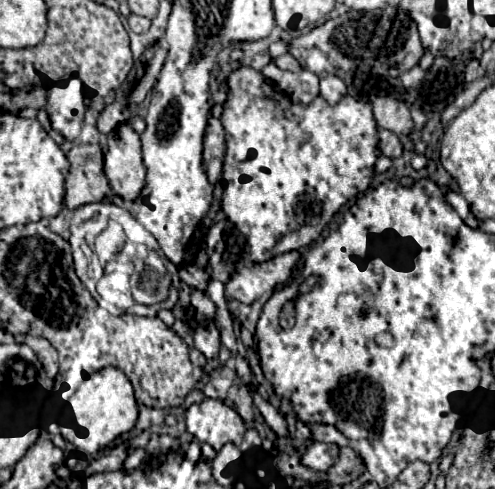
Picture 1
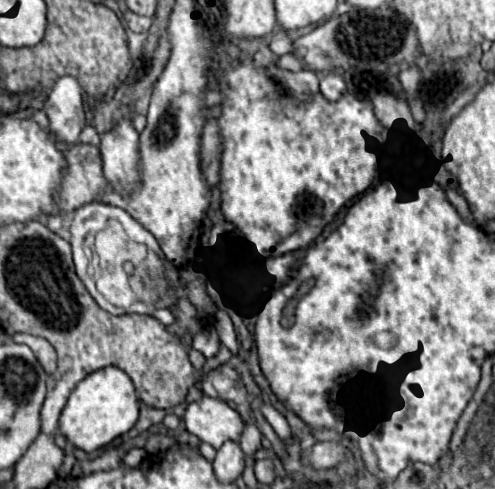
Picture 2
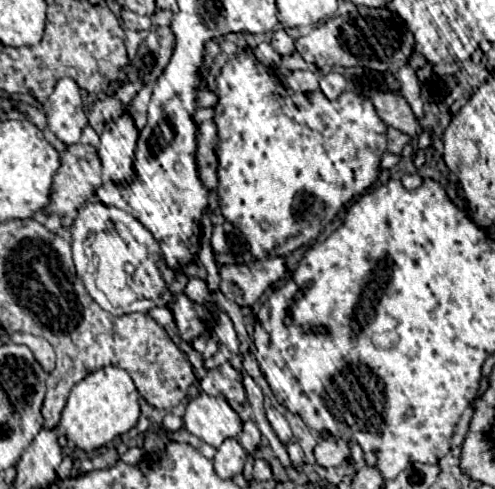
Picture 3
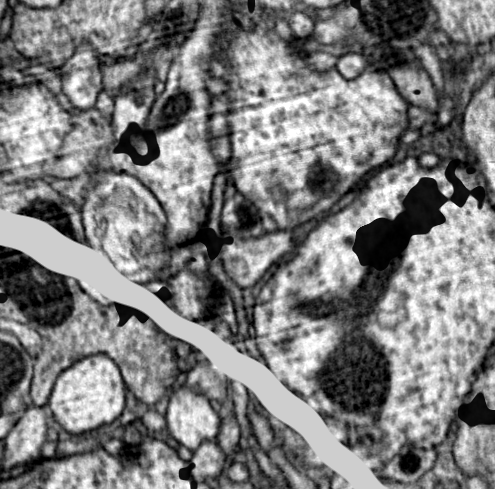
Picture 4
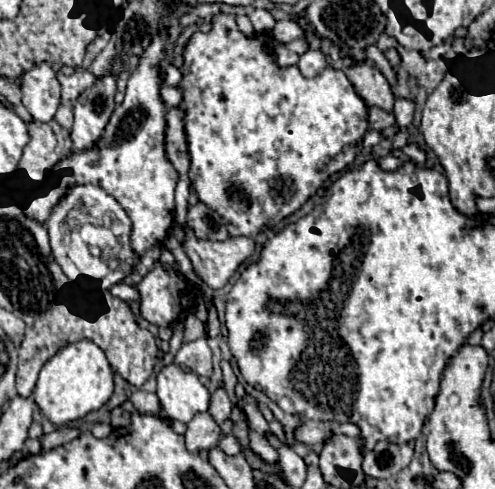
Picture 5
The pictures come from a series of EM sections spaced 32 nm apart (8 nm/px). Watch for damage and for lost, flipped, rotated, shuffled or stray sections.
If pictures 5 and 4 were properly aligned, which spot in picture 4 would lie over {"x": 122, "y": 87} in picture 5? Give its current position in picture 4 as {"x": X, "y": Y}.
{"x": 164, "y": 77}

